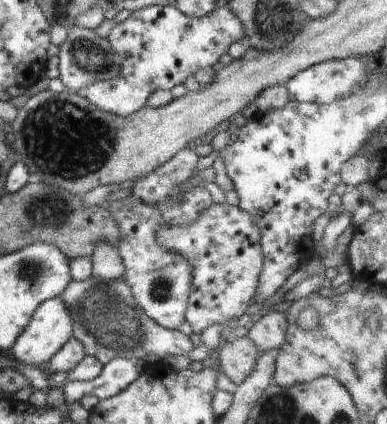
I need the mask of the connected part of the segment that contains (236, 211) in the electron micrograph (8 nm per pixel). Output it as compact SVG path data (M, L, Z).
M227 202L208 206L194 224L170 226L156 234L158 244L182 254L192 266L192 288L185 316L194 333L202 334L212 324L245 320L244 312L258 288L264 262L260 237L252 216Z

